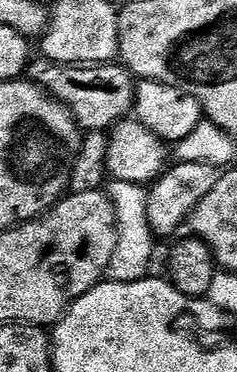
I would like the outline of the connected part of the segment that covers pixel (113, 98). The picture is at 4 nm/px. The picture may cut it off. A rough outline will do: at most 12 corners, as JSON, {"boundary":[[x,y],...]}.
{"boundary":[[38,57],[28,75],[83,132],[131,114],[135,76],[117,62]]}

